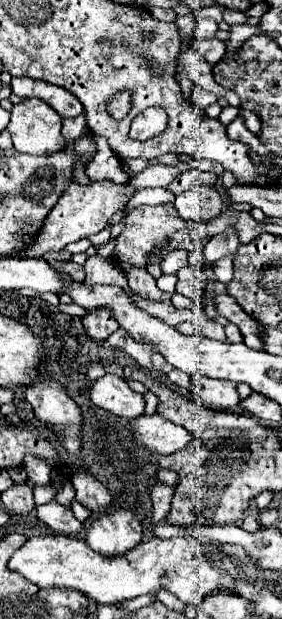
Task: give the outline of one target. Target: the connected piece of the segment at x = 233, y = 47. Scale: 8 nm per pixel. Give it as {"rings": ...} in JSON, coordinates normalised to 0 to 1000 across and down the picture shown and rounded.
{"rings":[[[819,40],[812,53],[819,60],[805,66],[805,89],[833,89],[890,57],[926,57],[933,50],[904,40]]]}

